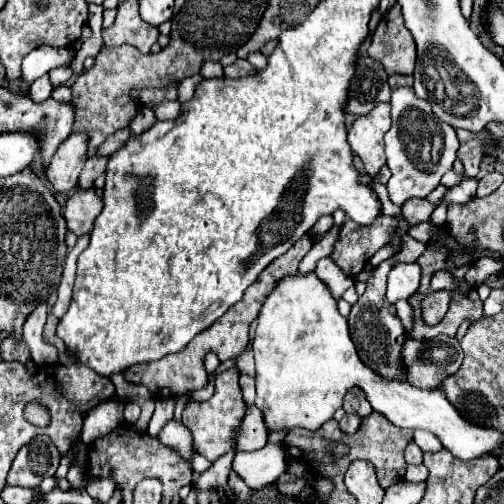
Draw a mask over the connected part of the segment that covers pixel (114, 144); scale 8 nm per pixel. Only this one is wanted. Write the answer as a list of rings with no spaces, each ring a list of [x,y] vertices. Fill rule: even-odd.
[[[124,127],[124,129],[112,133],[112,135],[102,143],[102,147],[98,149],[98,155],[110,155],[112,151],[118,151],[122,145],[126,145],[126,141],[128,141],[130,137],[132,137],[130,127]]]

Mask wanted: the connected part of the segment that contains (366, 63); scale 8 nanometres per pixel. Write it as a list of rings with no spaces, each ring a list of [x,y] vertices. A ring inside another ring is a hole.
[[[370,57],[360,59],[356,63],[356,73],[350,79],[344,111],[360,117],[382,101],[390,101],[386,69],[382,69],[382,65],[378,65],[378,61]]]

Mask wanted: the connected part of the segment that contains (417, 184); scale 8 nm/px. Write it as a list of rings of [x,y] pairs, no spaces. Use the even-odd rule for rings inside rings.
[[[398,87],[392,91],[392,129],[386,133],[386,157],[392,177],[388,181],[390,201],[402,207],[408,199],[426,198],[440,183],[442,175],[452,169],[458,151],[458,137],[454,127],[438,121],[428,101],[414,97],[412,87]]]

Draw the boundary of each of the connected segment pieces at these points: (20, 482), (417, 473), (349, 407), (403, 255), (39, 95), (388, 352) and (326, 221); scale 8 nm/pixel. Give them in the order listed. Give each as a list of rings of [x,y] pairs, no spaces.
[[[34,437],[18,451],[6,485],[38,489],[46,477],[54,477],[60,459],[58,447],[48,437]]]
[[[418,465],[418,467],[408,467],[404,479],[406,481],[412,481],[412,483],[420,483],[420,481],[426,481],[428,477],[428,469],[426,465]]]
[[[354,387],[344,397],[344,411],[346,413],[356,413],[360,417],[368,417],[368,413],[372,413],[372,405],[366,401],[366,395],[362,393],[362,389]]]
[[[404,235],[404,237],[402,237],[402,241],[406,241],[406,245],[402,245],[400,253],[396,255],[396,259],[398,259],[398,261],[414,263],[414,261],[424,253],[424,249],[426,249],[426,245],[424,245],[424,243],[418,243],[418,241],[416,241],[416,239],[412,239],[410,235]]]
[[[46,74],[32,83],[29,96],[34,102],[40,103],[51,97],[52,90],[53,87],[49,81],[49,76]]]
[[[392,259],[390,261],[382,261],[374,273],[374,277],[368,281],[366,293],[358,299],[356,305],[352,305],[350,317],[348,317],[348,325],[350,325],[350,337],[358,349],[360,359],[374,369],[376,373],[380,373],[382,377],[388,379],[398,379],[404,381],[404,369],[402,369],[402,361],[400,361],[400,349],[406,341],[406,331],[396,315],[394,305],[390,305],[386,301],[386,277],[388,271],[392,269]]]
[[[326,215],[326,217],[320,217],[318,219],[318,223],[312,227],[312,233],[310,233],[310,237],[314,239],[314,241],[318,241],[330,227],[334,225],[334,221],[332,221],[332,215]]]

